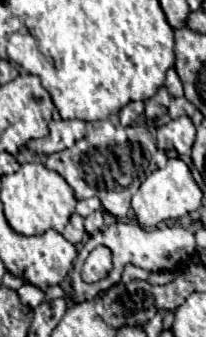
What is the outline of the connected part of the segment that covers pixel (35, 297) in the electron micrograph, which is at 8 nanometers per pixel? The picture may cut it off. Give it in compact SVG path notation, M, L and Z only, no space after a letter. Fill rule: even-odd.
M24 282L16 292L18 292L20 300L22 300L26 306L30 306L30 308L36 308L36 306L44 300L44 290L40 290L40 288L36 288L36 286L28 284L28 282Z

